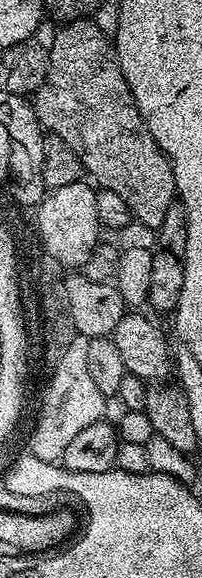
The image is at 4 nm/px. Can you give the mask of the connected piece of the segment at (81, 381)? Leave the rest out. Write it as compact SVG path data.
M77 340L69 363L58 369L53 388L49 389L44 413L41 413L41 425L38 426L37 437L33 439L34 457L60 462L63 451L67 451L67 446L71 444L71 439L75 439L75 435L79 435L83 427L89 427L91 423L106 416L105 405L107 399L101 394L99 387L95 387L95 382L87 371L87 341Z

